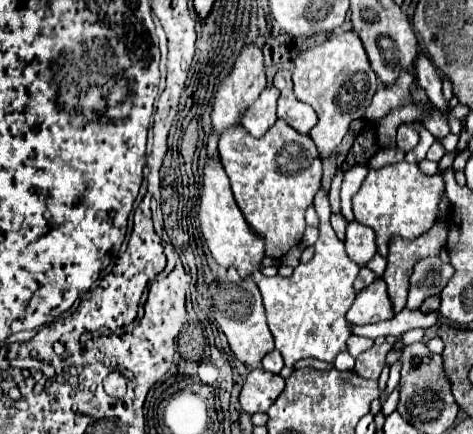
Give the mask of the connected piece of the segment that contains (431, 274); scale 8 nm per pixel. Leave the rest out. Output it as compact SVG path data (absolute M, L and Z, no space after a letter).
M427 257L427 259L419 261L411 275L407 307L419 309L419 305L423 303L425 297L431 297L431 295L437 295L443 291L443 287L451 279L451 275L453 275L453 267L441 263L439 257Z

